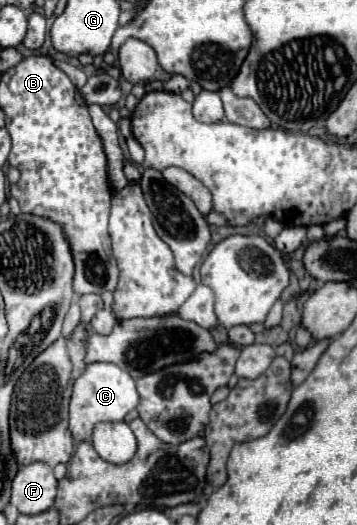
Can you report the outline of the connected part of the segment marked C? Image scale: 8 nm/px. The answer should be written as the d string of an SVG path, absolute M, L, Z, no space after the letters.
M90 363L86 371L74 381L70 399L70 433L76 441L90 441L96 423L124 421L124 417L136 409L138 393L130 373L114 363Z

